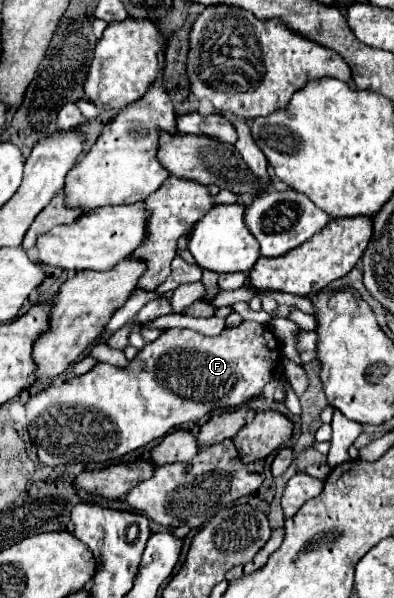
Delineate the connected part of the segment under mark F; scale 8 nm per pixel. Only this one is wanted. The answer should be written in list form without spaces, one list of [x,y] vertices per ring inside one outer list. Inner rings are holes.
[[[242,322],[238,328],[224,328],[220,336],[208,338],[186,328],[168,328],[154,342],[146,344],[138,356],[124,368],[96,364],[90,372],[66,380],[62,386],[48,386],[26,404],[28,434],[40,434],[40,462],[44,466],[64,466],[70,462],[108,462],[140,446],[166,436],[172,428],[186,422],[198,422],[216,408],[234,408],[262,392],[270,382],[280,358],[278,340],[270,326]]]

